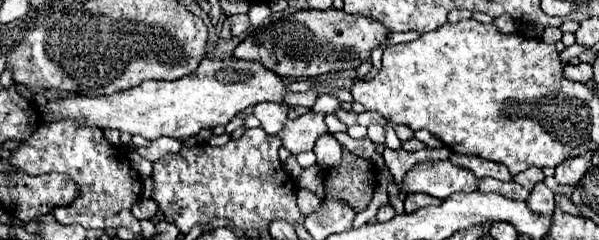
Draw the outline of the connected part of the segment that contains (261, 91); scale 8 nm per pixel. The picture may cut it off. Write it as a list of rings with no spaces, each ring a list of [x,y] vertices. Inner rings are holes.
[[[204,58],[194,74],[172,82],[146,80],[144,84],[110,94],[110,96],[68,96],[58,100],[48,100],[40,110],[48,120],[86,120],[86,126],[96,128],[118,128],[120,132],[140,134],[142,138],[156,140],[160,136],[172,136],[176,140],[186,140],[196,136],[202,128],[214,128],[218,124],[228,124],[238,112],[254,106],[258,102],[282,102],[290,92],[286,86],[290,80],[276,76],[260,62],[248,60],[210,60]]]

